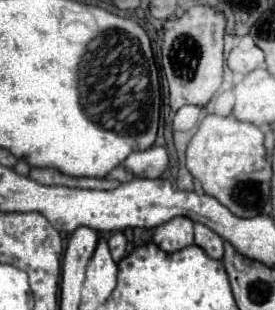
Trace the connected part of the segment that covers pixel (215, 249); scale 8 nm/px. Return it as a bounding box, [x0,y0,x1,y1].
[196,223,224,259]

